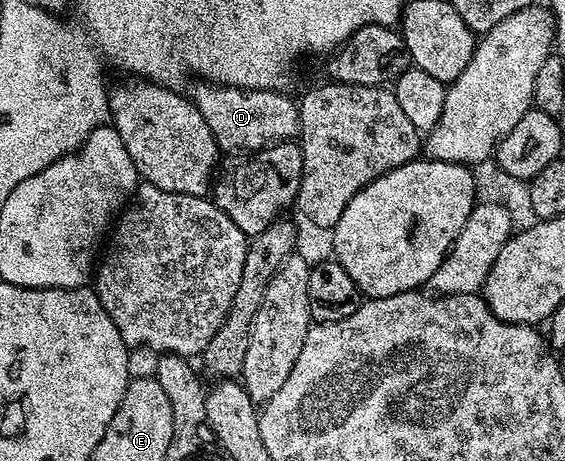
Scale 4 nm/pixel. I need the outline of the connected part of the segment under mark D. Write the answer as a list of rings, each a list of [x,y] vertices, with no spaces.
[[[207,81],[196,82],[196,87],[189,92],[189,98],[195,108],[205,117],[205,125],[209,125],[209,133],[217,141],[220,152],[243,151],[254,153],[262,151],[265,147],[272,147],[275,143],[285,143],[294,140],[299,134],[299,104],[293,98],[283,95],[282,90],[273,91],[248,91],[241,87],[224,87],[212,85]]]

